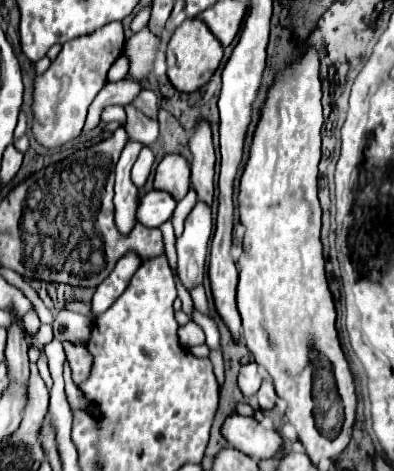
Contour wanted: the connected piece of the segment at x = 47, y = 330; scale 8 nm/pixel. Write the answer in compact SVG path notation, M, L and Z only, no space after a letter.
M42 324L42 326L40 326L40 330L38 330L38 336L36 336L36 338L30 338L30 336L28 336L28 342L30 342L32 346L44 348L44 344L48 344L52 338L54 338L52 326L50 326L50 324Z

